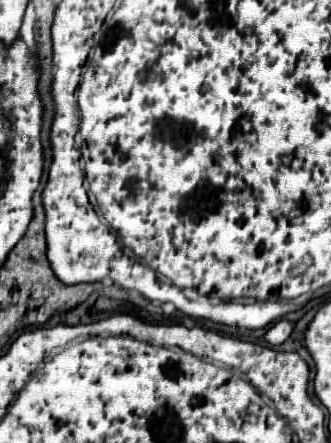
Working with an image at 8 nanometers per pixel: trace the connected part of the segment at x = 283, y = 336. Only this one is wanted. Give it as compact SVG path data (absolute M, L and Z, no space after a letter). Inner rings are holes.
M279 320L277 324L273 324L273 326L267 330L267 334L265 334L263 338L265 338L271 346L279 346L279 344L283 344L283 342L289 338L291 330L293 330L293 324L291 324L289 320Z

